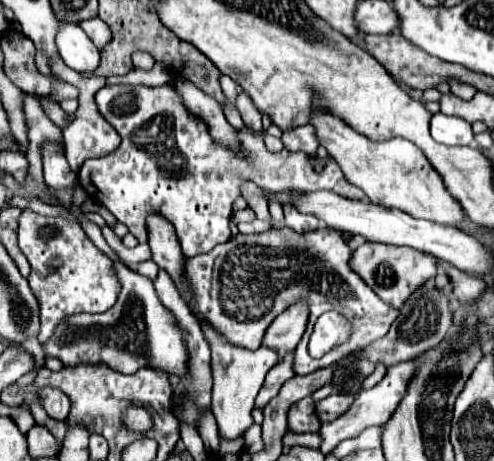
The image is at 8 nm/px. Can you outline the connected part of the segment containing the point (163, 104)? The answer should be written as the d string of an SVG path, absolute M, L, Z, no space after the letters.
M126 84L104 86L102 90L96 92L96 104L100 114L108 120L108 124L112 124L118 130L122 144L104 158L94 158L84 162L84 190L102 206L106 206L118 218L118 222L126 224L130 234L134 234L138 242L146 242L148 238L146 218L150 214L160 214L174 226L184 256L192 258L210 252L216 244L222 244L230 238L228 224L232 216L232 202L238 198L240 184L248 180L258 182L262 188L268 190L308 190L308 192L332 190L344 198L366 200L364 192L360 192L356 186L346 182L340 166L334 160L330 160L322 172L316 172L310 166L306 154L296 154L284 148L280 152L270 152L264 146L264 140L254 138L254 130L250 130L248 126L238 130L238 142L240 142L238 152L216 142L210 136L208 126L198 116L192 116L192 112L184 108L176 88L168 84L156 88L126 86Z

